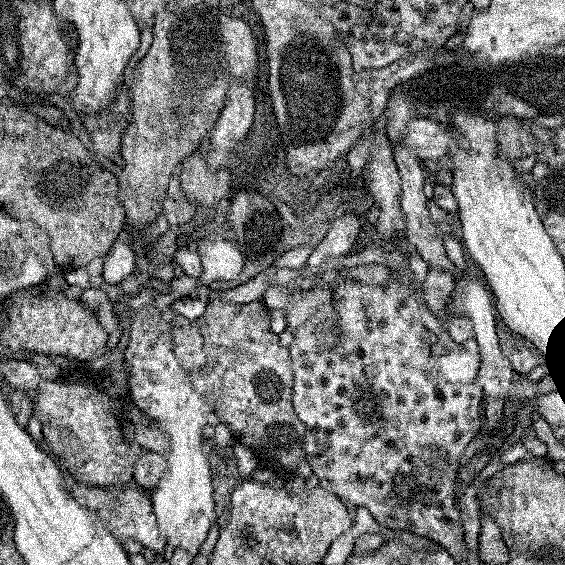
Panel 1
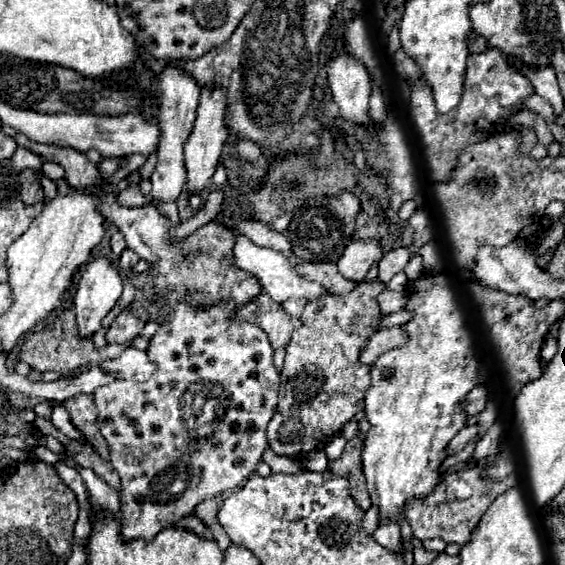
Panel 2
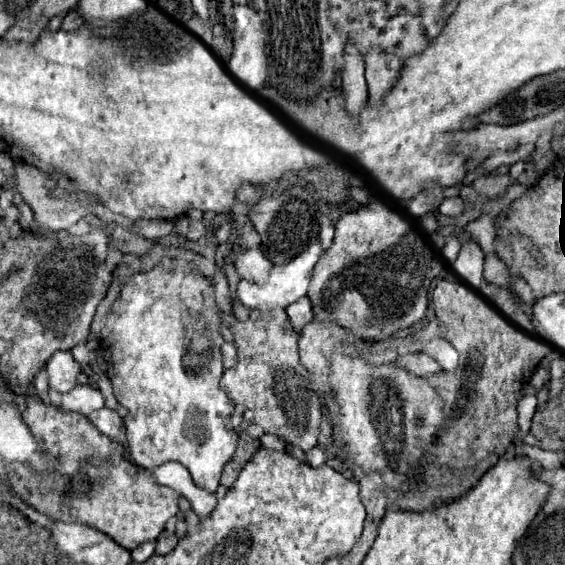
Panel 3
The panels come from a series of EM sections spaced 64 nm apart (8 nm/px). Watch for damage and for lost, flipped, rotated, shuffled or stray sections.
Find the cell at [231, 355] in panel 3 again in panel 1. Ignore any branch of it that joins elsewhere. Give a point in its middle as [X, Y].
[186, 337]

